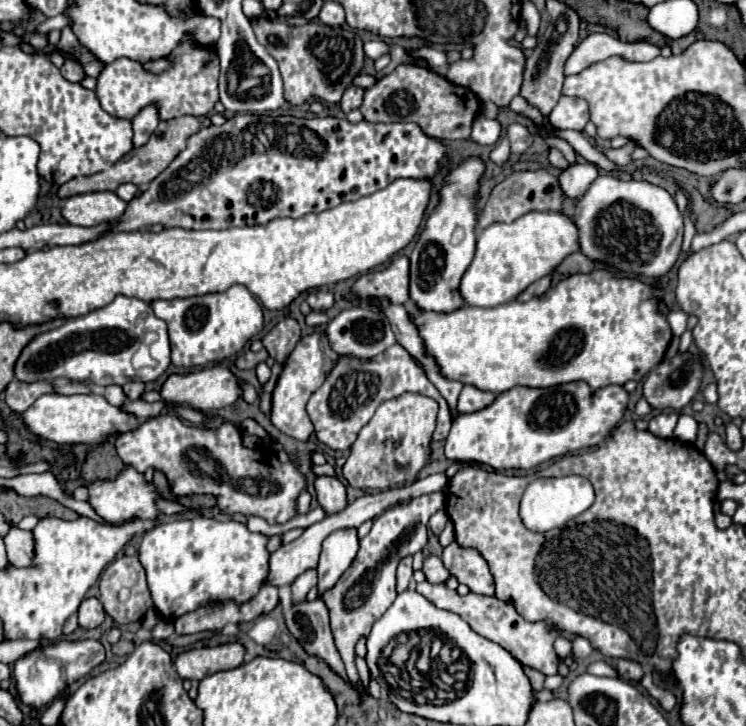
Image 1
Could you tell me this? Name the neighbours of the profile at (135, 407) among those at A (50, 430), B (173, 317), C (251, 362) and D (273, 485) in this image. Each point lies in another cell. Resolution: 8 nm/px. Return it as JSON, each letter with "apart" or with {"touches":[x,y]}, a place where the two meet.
{"A":{"touches":[130,413]},"B":"apart","C":"apart","D":{"touches":[151,417]}}

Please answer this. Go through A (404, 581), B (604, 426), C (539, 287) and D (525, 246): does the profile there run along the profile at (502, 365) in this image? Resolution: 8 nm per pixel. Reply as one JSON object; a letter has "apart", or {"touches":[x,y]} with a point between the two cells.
{"A":"apart","B":{"touches":[559,384]},"C":{"touches":[533,297]},"D":{"touches":[489,307]}}

